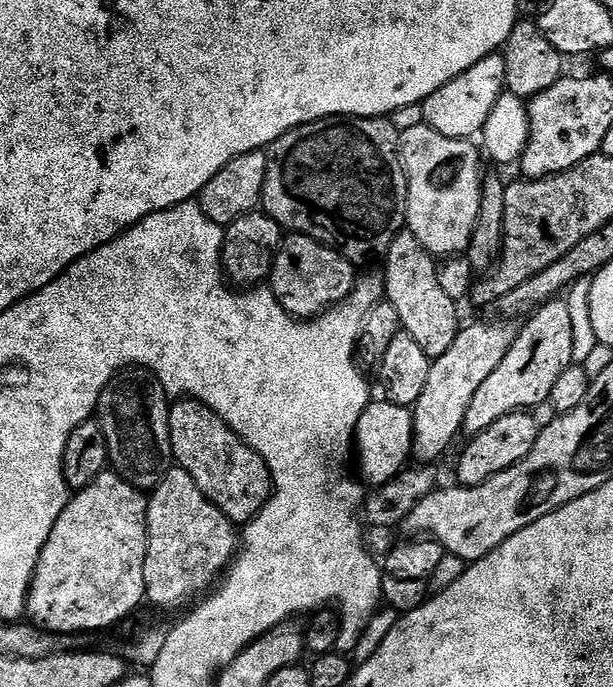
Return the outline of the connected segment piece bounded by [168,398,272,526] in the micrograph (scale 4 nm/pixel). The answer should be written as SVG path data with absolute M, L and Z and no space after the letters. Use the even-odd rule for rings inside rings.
M177 399L169 407L168 421L175 463L198 482L198 490L237 526L255 518L272 497L272 475L263 458L213 408L200 400Z

